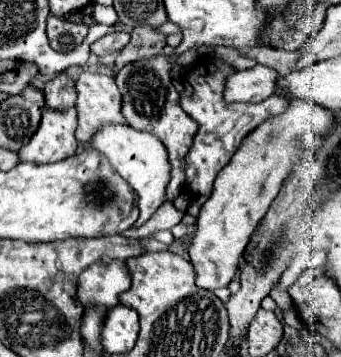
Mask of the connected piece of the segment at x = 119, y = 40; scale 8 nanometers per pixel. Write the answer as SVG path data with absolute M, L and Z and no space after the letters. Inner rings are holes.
M114 32L114 34L108 34L100 40L96 40L90 48L96 56L104 56L104 54L112 54L112 52L118 52L122 50L126 44L130 42L130 34L128 32Z

